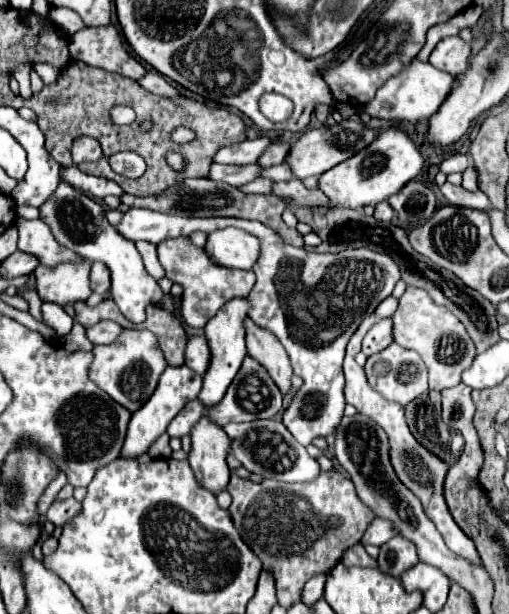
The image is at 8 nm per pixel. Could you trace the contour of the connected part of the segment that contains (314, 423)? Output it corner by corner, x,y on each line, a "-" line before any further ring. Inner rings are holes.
129,208
121,222
115,226
123,238
129,238
131,242
151,242
159,244
163,238
173,238
173,236
185,236
193,234
195,230
205,230
213,232
225,226
241,228
253,236
259,238
261,242
261,256
257,264
253,266
253,272
257,274
257,284
253,286
249,294
249,302
253,306
253,322
271,334
279,338
283,348
287,350
287,356
291,360
293,372
303,378
303,388
293,396
291,406
285,410
285,426
287,430
295,436
295,440
303,446
309,446
315,436
329,436
335,432
337,424
343,418
343,408
345,408
345,398
343,398
343,388
345,388
345,376
343,376
343,358
345,358
345,346
361,320
371,314
379,302
383,302
387,296
391,296
395,284
399,282
399,268
393,262
391,256
387,254
377,254
365,248
359,250
345,250
337,254
317,254
317,252
307,252
303,248
295,248
291,244
285,244
283,238
269,230
269,226
253,220
243,220
243,218
181,218
181,216
171,216
171,214
161,214
145,208

